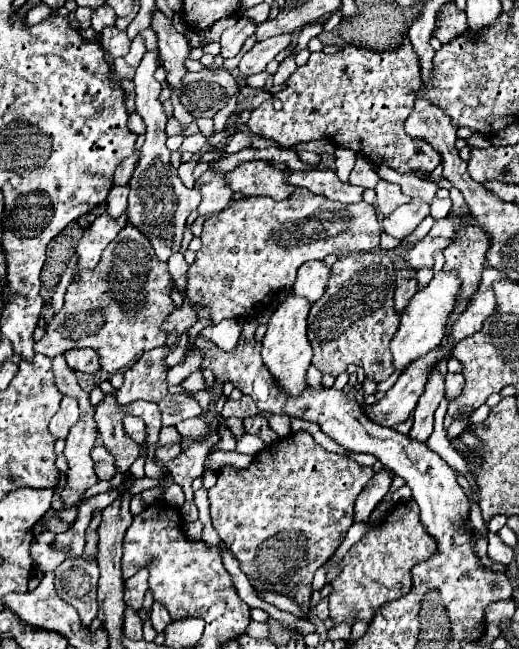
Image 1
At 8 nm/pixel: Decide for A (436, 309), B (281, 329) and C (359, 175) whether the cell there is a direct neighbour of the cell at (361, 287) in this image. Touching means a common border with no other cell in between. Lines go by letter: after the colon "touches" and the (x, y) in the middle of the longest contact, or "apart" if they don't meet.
A: touches (390, 343)
B: touches (307, 334)
C: apart

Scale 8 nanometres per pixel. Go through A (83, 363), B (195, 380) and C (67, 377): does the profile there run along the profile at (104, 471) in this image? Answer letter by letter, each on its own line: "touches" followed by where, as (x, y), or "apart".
A: apart
B: apart
C: apart

